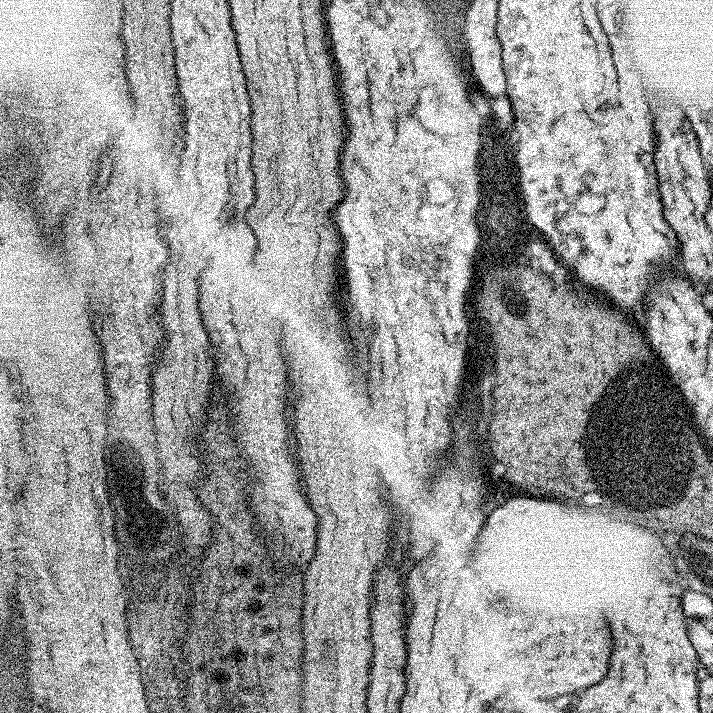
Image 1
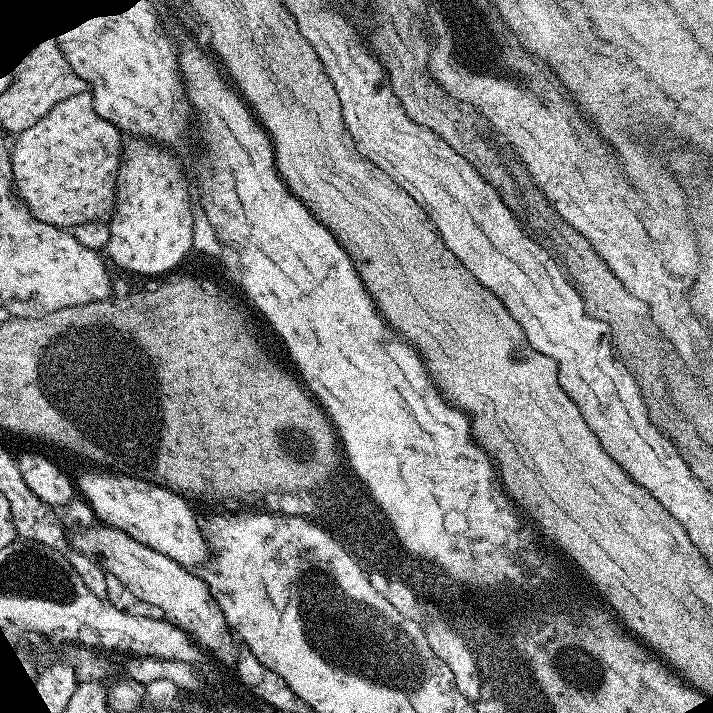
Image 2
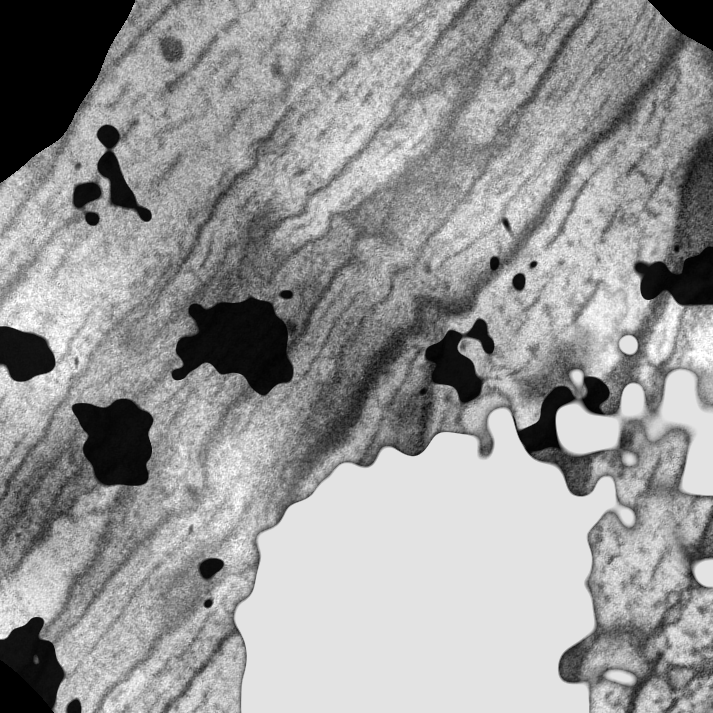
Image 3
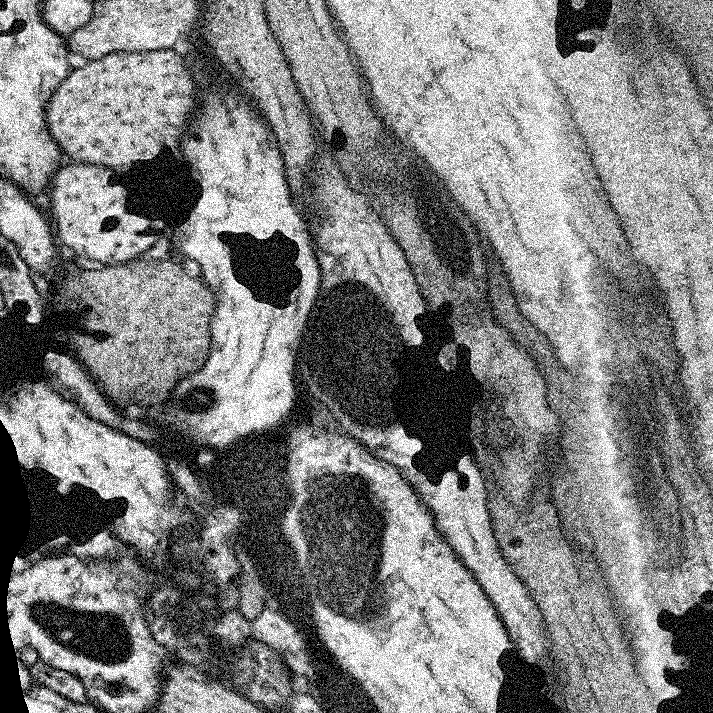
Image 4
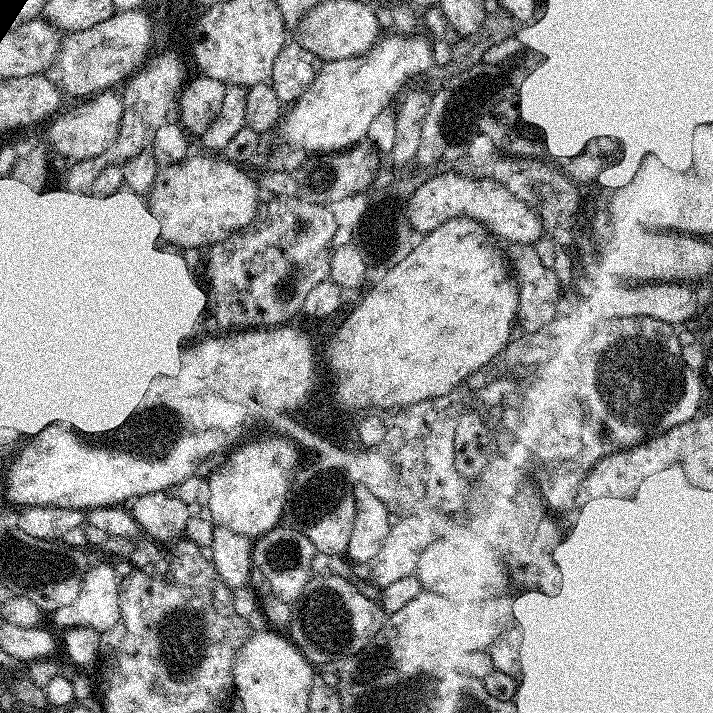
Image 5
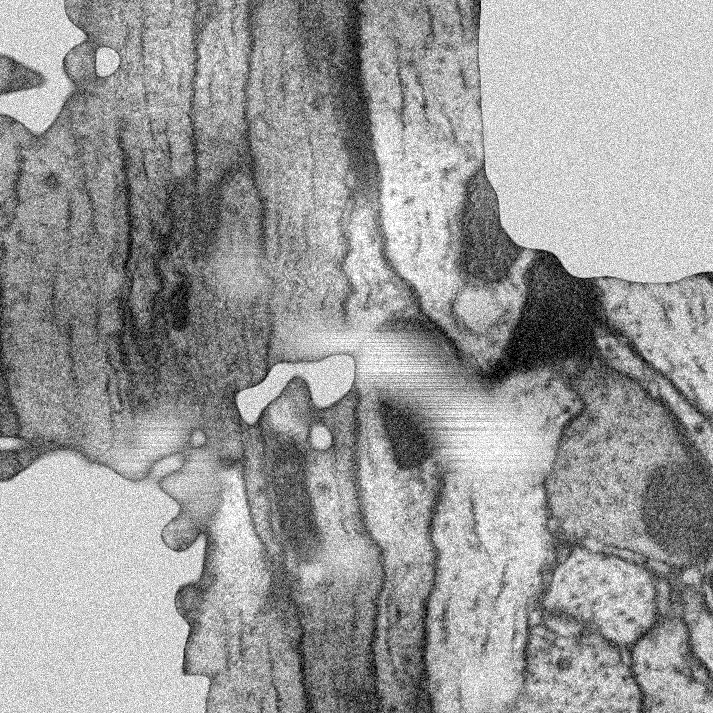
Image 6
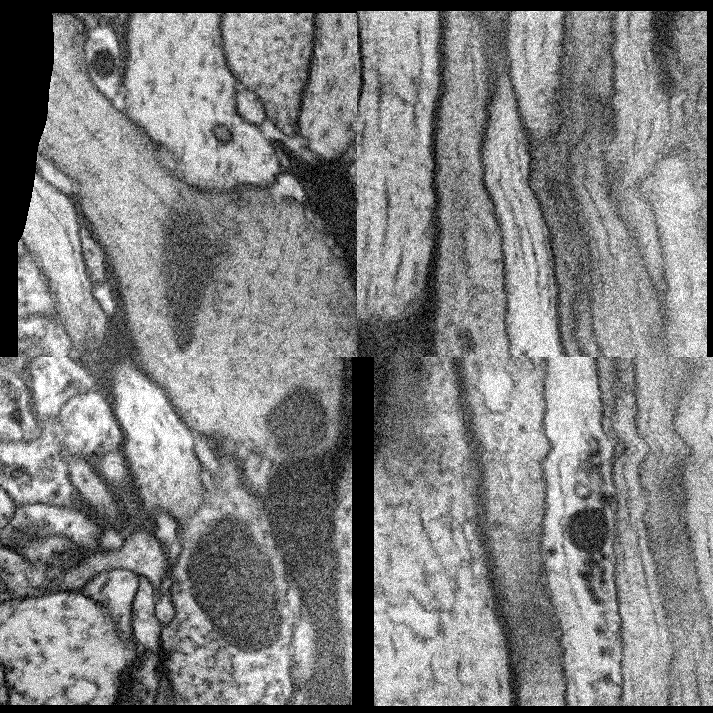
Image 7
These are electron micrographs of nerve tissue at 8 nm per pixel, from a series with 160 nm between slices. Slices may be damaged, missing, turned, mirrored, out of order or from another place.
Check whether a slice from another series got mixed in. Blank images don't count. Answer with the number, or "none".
5

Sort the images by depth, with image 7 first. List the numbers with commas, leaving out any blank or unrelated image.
7, 2, 1, 3, 6, 4

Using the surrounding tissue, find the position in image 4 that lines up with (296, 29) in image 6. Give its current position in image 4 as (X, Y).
(584, 660)

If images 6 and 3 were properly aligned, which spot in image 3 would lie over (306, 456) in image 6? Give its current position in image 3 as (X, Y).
(269, 418)

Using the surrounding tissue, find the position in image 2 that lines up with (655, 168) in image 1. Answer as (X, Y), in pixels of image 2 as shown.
(227, 626)

